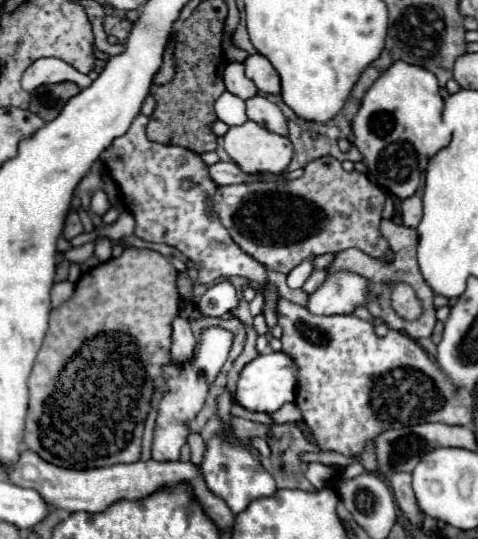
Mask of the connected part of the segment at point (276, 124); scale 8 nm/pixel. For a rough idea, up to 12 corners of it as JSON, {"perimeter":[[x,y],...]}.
{"perimeter":[[265,96],[247,100],[247,118],[281,136],[283,112]]}

